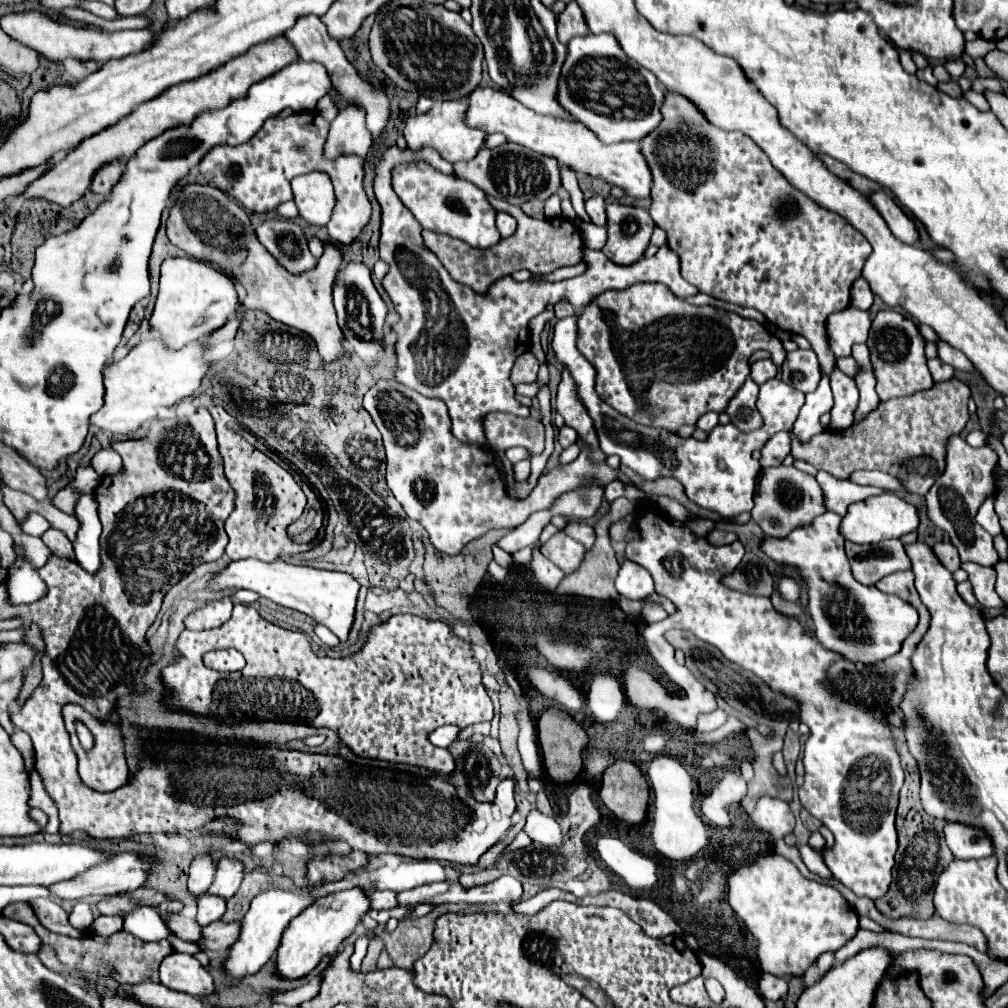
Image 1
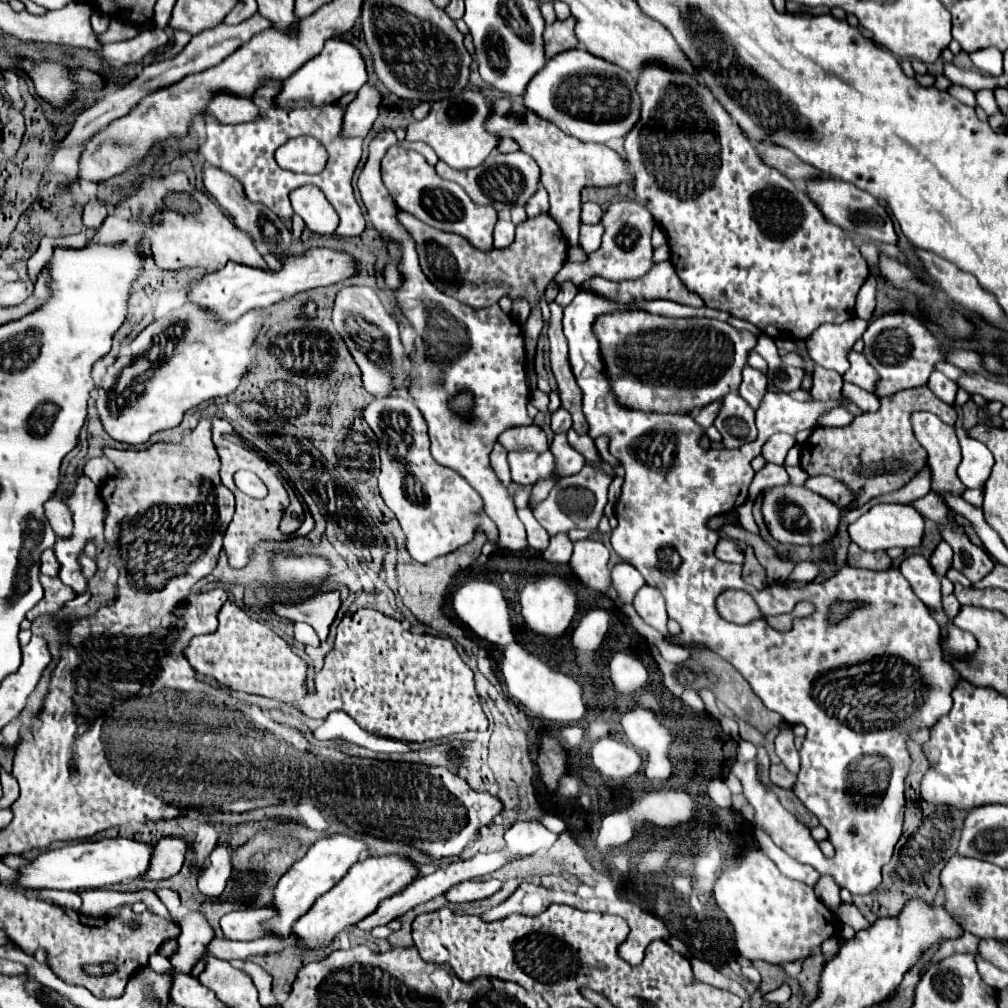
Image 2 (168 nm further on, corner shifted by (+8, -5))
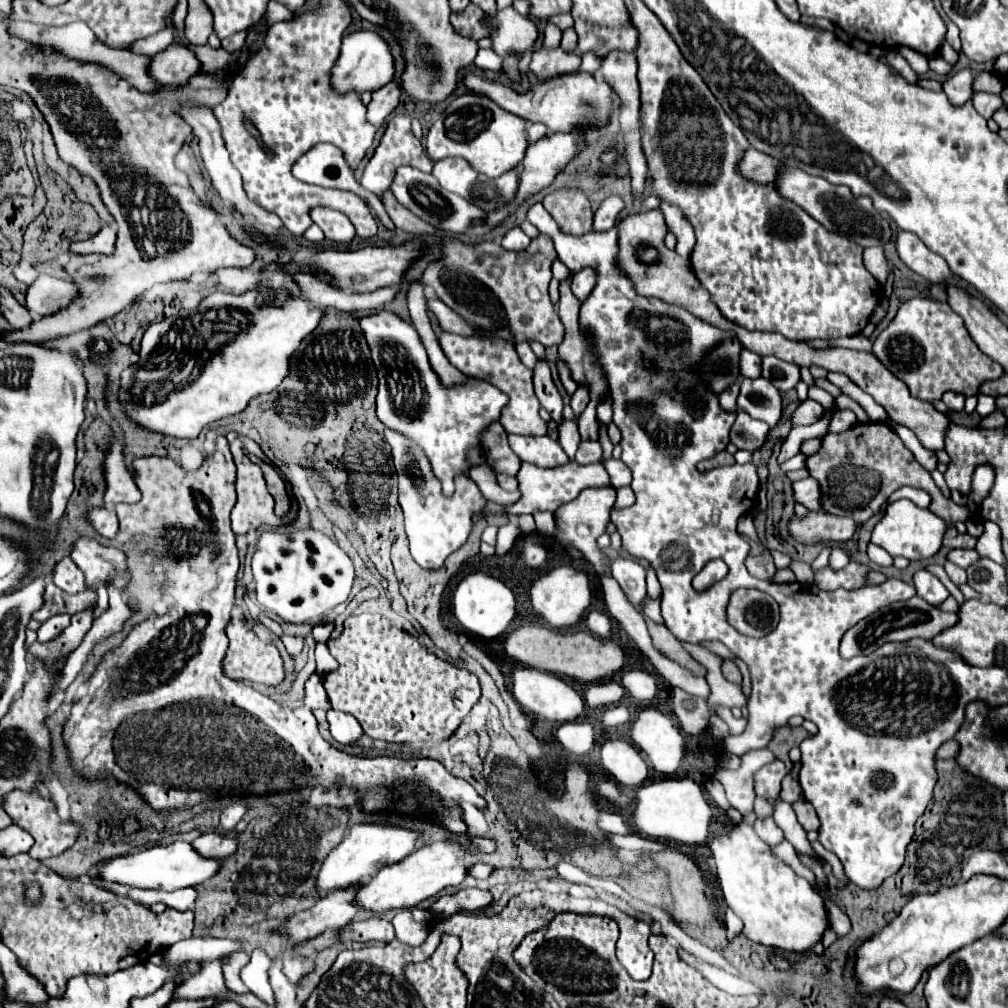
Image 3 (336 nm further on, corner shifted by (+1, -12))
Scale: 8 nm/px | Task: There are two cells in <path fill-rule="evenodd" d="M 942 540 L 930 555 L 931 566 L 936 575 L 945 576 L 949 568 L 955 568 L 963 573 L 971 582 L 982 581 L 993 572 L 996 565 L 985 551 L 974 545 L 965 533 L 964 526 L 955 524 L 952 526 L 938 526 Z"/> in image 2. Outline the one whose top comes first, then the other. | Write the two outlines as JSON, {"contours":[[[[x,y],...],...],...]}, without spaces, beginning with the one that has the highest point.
{"contours":[[[[955,524],[953,531],[952,526],[938,526],[942,540],[947,540],[953,549],[954,556],[952,568],[963,573],[971,582],[982,581],[986,576],[993,572],[996,565],[993,563],[985,551],[974,545],[965,533],[964,526]]],[[[941,540],[929,558],[936,575],[945,576],[947,570],[952,568],[953,556],[954,552],[951,545],[947,540]]]]}

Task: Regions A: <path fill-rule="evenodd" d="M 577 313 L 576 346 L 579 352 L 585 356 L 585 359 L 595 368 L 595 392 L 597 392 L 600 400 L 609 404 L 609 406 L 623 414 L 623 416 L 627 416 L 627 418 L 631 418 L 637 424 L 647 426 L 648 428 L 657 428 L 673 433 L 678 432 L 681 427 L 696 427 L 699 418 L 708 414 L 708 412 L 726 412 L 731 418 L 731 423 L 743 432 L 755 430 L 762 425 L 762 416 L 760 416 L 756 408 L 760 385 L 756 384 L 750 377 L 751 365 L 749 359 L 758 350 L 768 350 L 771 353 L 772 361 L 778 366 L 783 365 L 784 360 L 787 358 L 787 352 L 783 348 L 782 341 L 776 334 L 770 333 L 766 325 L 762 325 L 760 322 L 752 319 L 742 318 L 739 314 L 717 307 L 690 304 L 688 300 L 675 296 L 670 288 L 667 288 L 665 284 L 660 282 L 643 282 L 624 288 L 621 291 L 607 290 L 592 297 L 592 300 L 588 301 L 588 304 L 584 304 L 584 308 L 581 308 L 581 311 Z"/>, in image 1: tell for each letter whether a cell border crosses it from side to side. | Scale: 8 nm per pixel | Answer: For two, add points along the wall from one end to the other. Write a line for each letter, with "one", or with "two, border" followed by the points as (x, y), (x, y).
A: two, border (749, 377), (732, 396), (724, 409), (725, 411)

